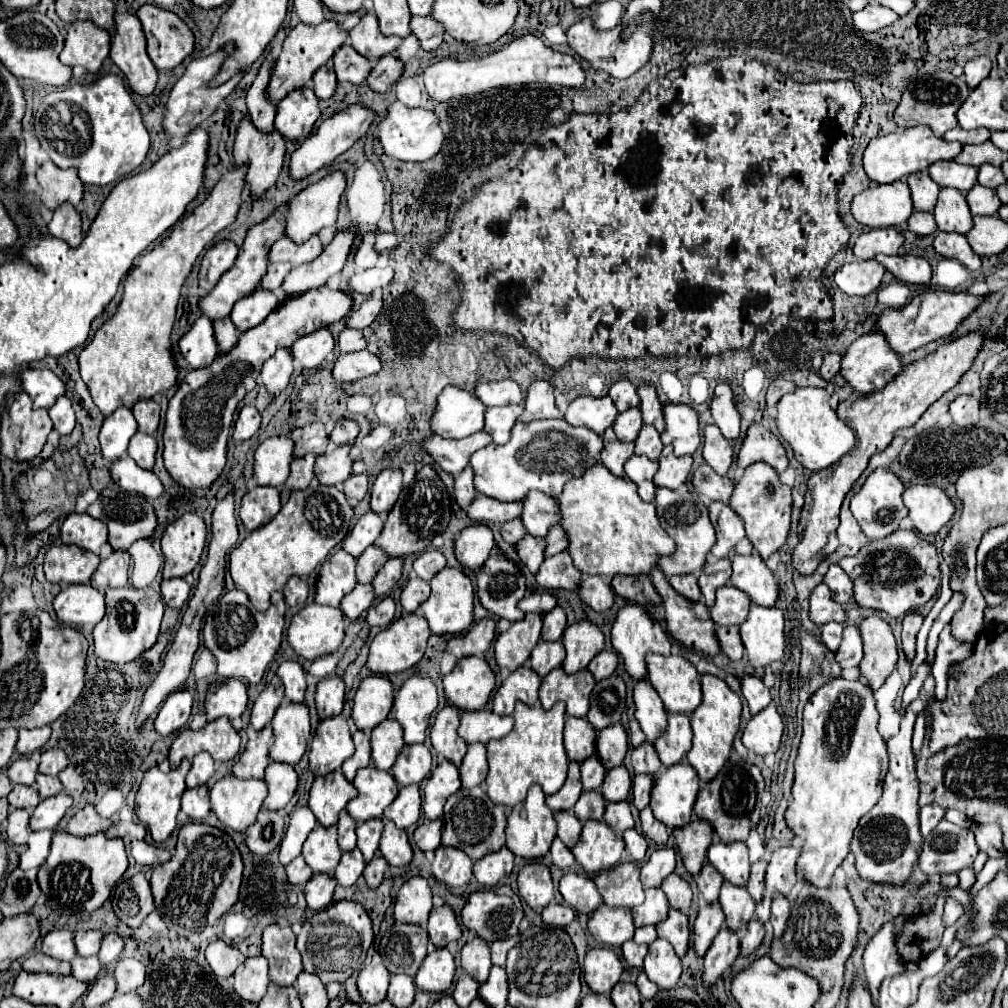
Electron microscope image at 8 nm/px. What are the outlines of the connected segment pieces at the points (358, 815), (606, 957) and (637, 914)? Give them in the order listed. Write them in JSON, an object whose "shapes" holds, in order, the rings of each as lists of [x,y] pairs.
{"shapes":[[[[364,767],[354,779],[358,797],[346,805],[350,817],[358,823],[368,819],[382,819],[384,809],[396,799],[398,783],[388,771],[376,767]]],[[[594,947],[586,953],[584,959],[584,981],[588,983],[590,991],[608,995],[612,987],[620,981],[624,967],[618,955],[606,947]]],[[[646,889],[646,901],[632,909],[636,927],[656,925],[668,915],[668,899],[662,889]]]]}

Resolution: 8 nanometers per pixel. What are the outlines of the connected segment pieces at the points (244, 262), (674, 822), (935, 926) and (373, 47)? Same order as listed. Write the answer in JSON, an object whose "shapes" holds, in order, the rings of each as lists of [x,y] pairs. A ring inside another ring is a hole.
{"shapes":[[[[276,209],[276,213],[274,213],[270,219],[266,219],[264,223],[260,223],[260,225],[256,225],[256,227],[252,227],[252,229],[248,231],[248,235],[246,235],[246,239],[244,239],[244,245],[242,245],[242,249],[240,249],[240,253],[238,253],[236,263],[222,275],[222,279],[216,283],[216,287],[198,301],[200,313],[202,313],[204,317],[208,317],[208,319],[212,319],[212,321],[228,317],[230,311],[232,311],[232,307],[234,307],[234,303],[236,303],[238,299],[254,293],[254,291],[260,287],[262,275],[266,273],[266,267],[268,267],[266,255],[268,255],[272,243],[278,241],[278,239],[284,235],[284,221],[286,221],[286,219],[284,219],[284,209]]],[[[676,763],[662,769],[654,779],[650,809],[668,829],[684,827],[692,819],[692,805],[698,795],[698,775],[688,763]]],[[[944,897],[936,899],[936,905],[930,913],[910,917],[896,933],[896,951],[904,963],[920,963],[928,953],[940,947],[944,933],[944,903]]],[[[366,13],[362,21],[350,29],[350,43],[352,47],[370,61],[376,61],[384,55],[396,51],[402,43],[400,37],[386,37],[378,29],[378,19],[374,13]]]]}

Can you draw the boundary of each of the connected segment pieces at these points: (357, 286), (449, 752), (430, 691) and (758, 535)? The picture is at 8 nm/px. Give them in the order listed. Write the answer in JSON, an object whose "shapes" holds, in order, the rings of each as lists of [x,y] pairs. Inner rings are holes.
{"shapes":[[[[374,267],[374,269],[366,269],[362,273],[356,273],[350,277],[350,289],[362,295],[372,295],[376,289],[386,287],[394,277],[394,269],[390,267]]],[[[444,707],[438,711],[436,721],[430,729],[430,741],[436,753],[444,755],[448,761],[460,767],[466,755],[466,741],[458,737],[456,729],[458,729],[458,709]]],[[[414,675],[396,691],[390,719],[402,725],[404,741],[408,745],[424,743],[426,727],[430,725],[430,715],[434,713],[436,705],[436,687],[426,677]]],[[[766,463],[750,465],[744,471],[742,479],[736,481],[736,489],[734,489],[734,495],[728,505],[742,519],[746,537],[750,539],[752,547],[760,553],[762,559],[768,559],[768,555],[772,555],[774,551],[778,551],[784,545],[784,541],[788,537],[788,529],[790,529],[792,493],[790,493],[788,485],[780,483],[778,473],[770,465],[766,465]]]]}

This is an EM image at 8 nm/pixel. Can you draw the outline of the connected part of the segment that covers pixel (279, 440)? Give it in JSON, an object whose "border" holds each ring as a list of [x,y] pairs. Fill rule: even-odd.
{"border":[[[268,437],[258,445],[252,473],[258,485],[282,487],[290,473],[290,461],[294,459],[292,447],[294,443],[290,443],[288,437]]]}

